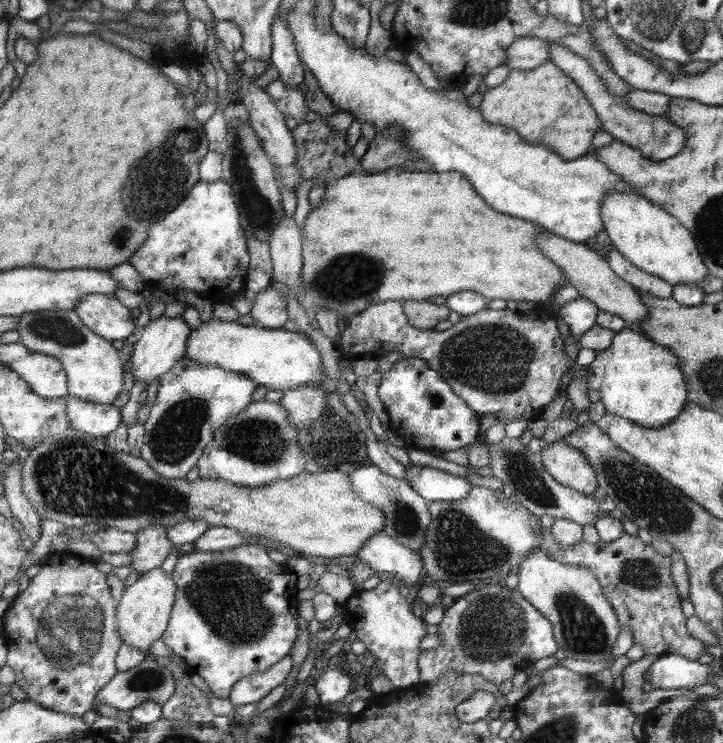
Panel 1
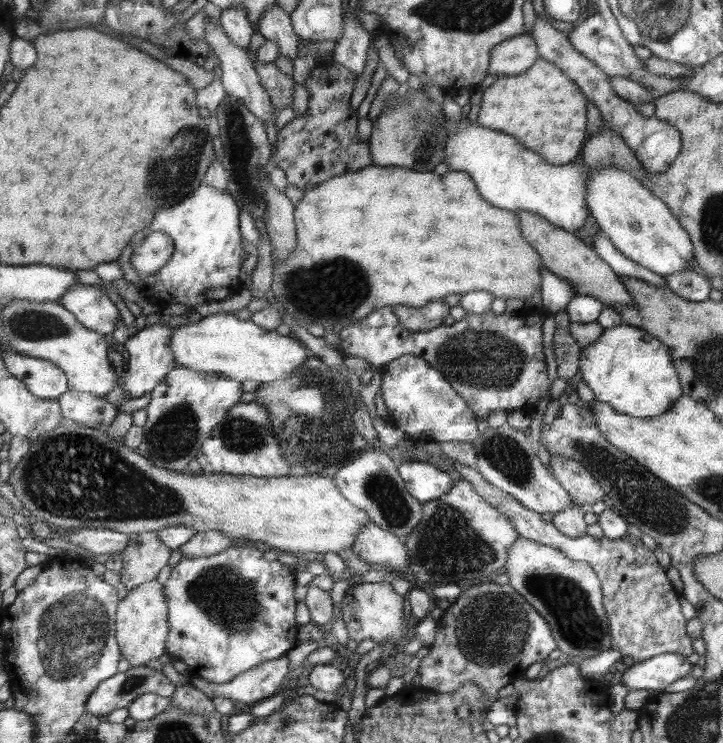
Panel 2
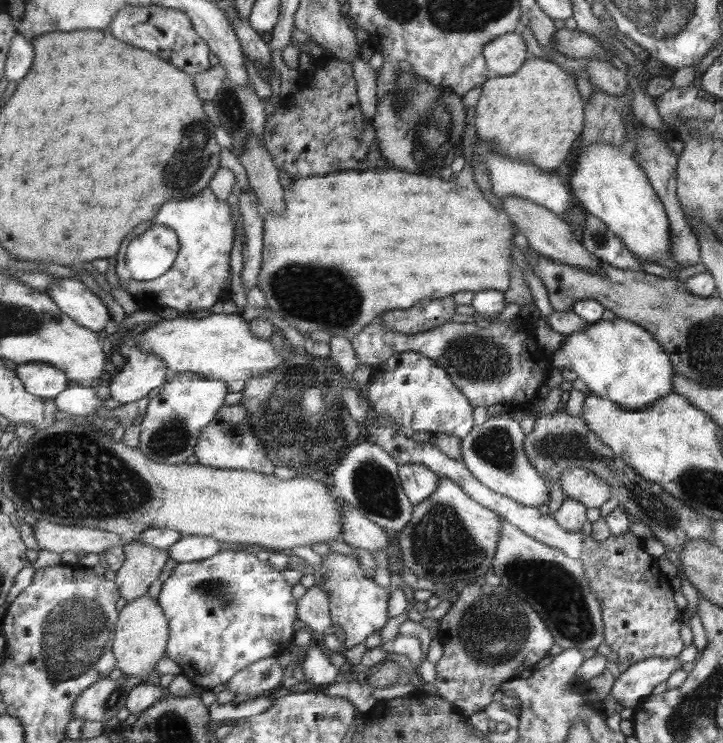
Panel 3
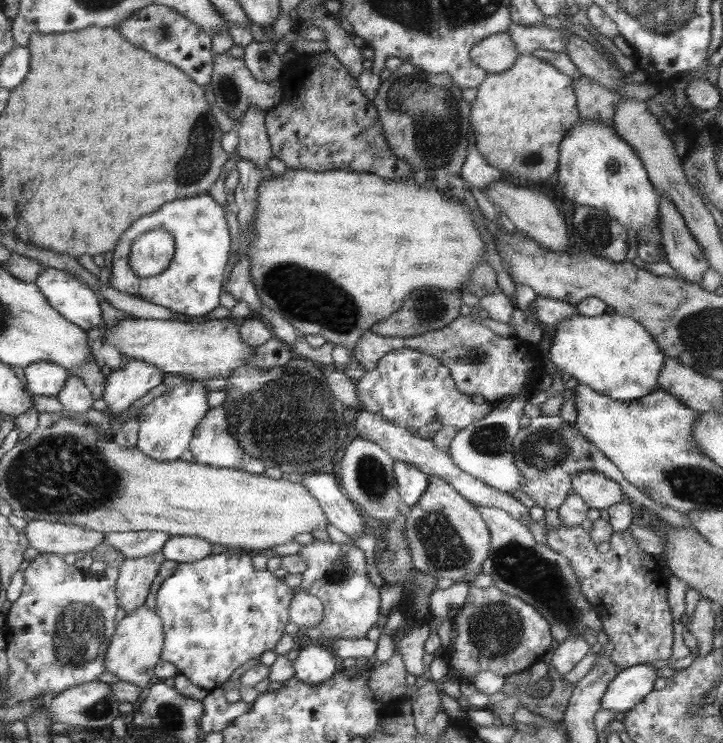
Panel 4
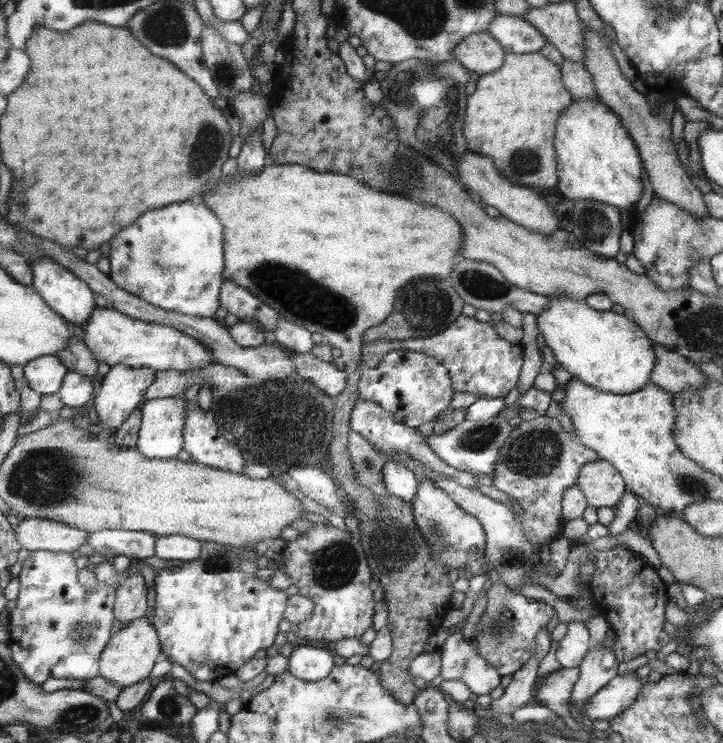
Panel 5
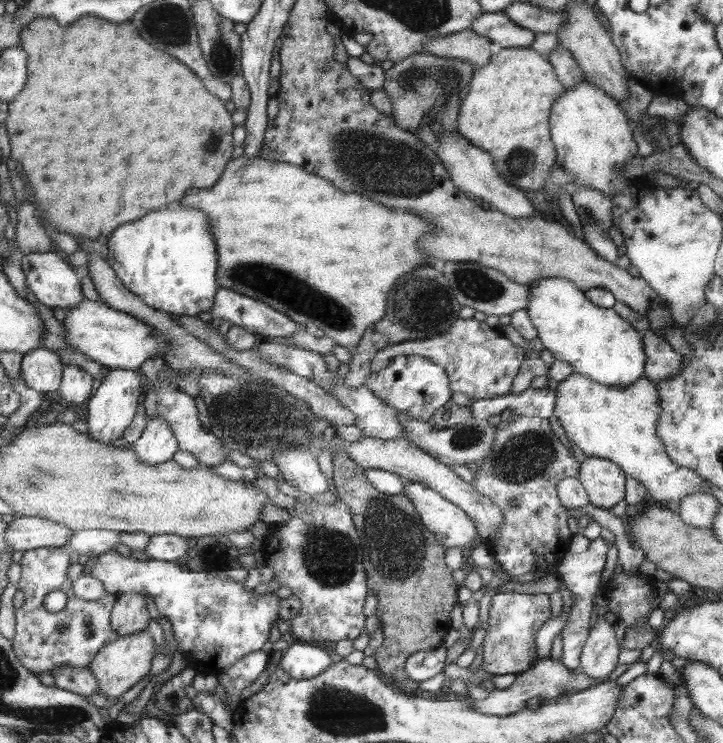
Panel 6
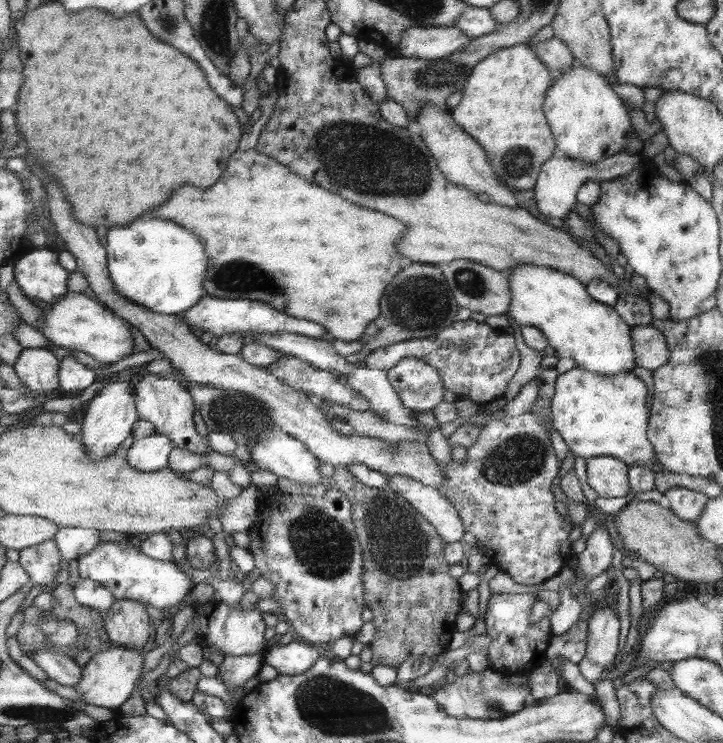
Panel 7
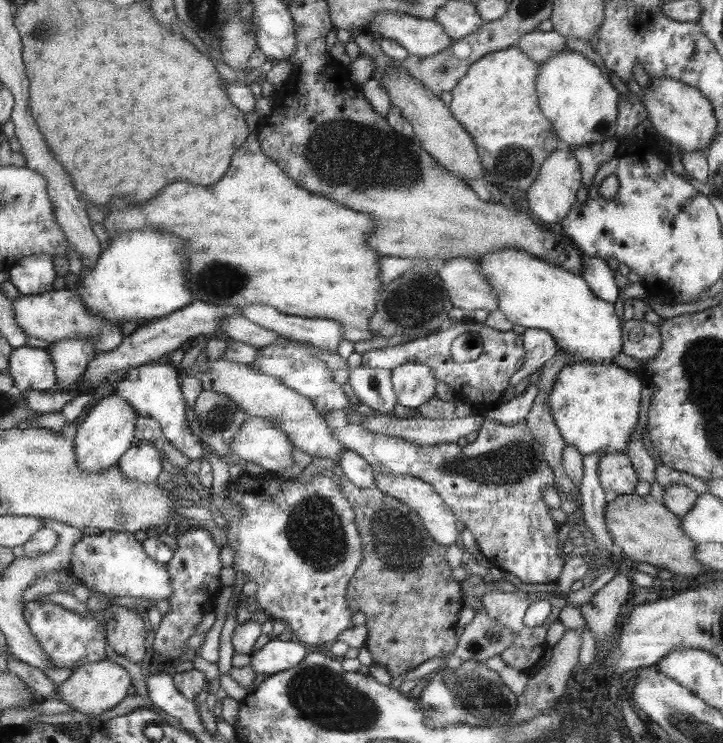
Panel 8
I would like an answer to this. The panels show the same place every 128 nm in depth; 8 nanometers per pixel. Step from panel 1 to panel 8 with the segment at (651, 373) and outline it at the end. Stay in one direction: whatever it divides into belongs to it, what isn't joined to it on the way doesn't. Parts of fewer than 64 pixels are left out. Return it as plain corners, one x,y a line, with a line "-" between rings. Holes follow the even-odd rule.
512,249
486,255
478,259
477,264
491,285
493,295
497,297
497,309
510,323
525,329
546,331
553,338
555,346
565,350
568,356
574,358
575,363
614,364
613,358
622,350
621,322
613,312
613,304
596,296
582,276
575,276
561,267
550,266
525,252

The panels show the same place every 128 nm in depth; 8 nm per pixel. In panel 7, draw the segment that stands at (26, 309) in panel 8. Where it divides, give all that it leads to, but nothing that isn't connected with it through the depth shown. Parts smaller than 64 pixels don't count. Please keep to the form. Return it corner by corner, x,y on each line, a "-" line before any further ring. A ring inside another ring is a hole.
72,290
63,294
61,300
49,303
49,307
43,309
44,328
41,330
54,345
79,350
89,354
97,362
111,364
127,358
133,348
130,324
99,305
95,300
88,298
83,293

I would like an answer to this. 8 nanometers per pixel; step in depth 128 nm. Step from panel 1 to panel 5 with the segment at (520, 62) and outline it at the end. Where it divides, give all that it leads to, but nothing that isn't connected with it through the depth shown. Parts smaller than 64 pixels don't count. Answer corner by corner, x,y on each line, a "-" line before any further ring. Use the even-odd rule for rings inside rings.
487,31
471,34
455,44
451,58
457,60
471,73
478,75
493,72
503,65
507,52

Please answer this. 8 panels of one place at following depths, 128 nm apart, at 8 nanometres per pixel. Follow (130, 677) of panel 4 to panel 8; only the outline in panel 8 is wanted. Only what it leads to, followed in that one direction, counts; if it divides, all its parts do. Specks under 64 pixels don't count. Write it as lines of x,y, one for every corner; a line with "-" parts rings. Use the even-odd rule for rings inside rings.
101,660
97,662
90,662
88,665
81,666
70,675
70,677
58,688
59,699
71,706
73,711
77,711
82,715
89,715
89,717
96,717
101,713
113,708
115,704
119,704
125,696
127,696
127,688
131,684
129,674
109,662
109,660

